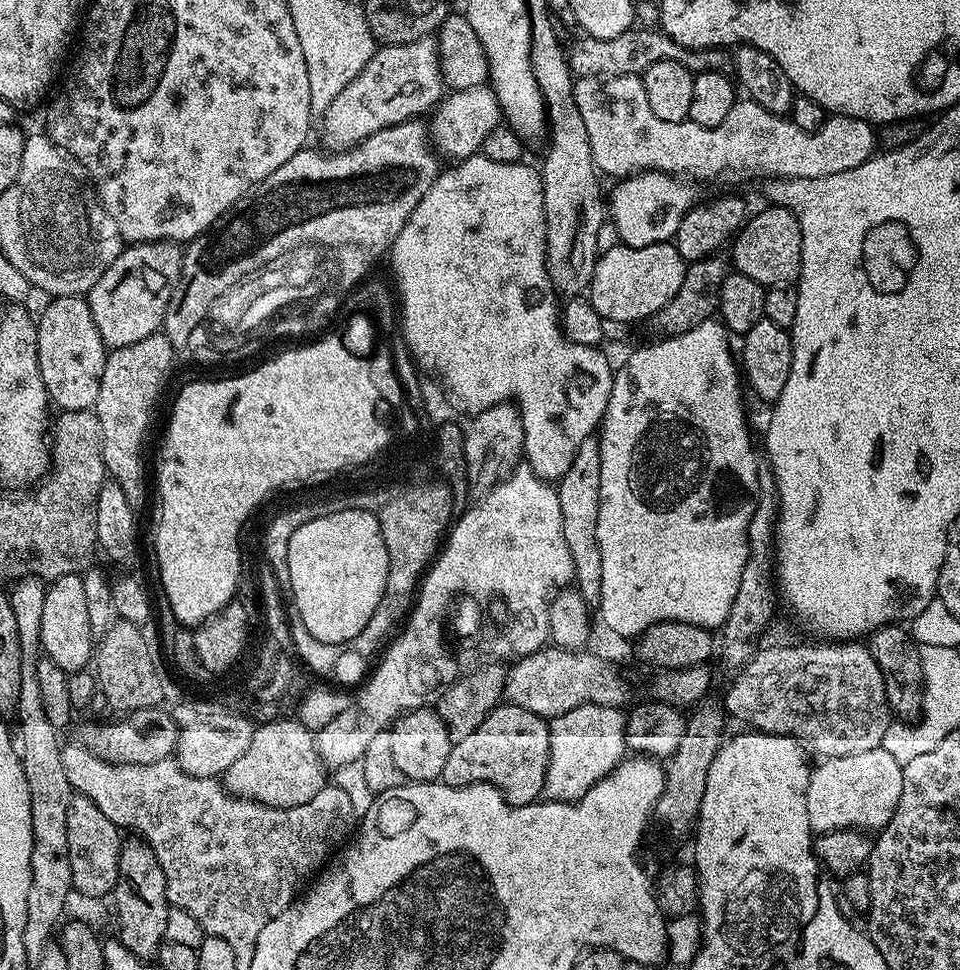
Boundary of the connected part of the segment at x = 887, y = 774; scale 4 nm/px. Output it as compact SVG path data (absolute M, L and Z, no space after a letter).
M882 747L874 750L866 750L863 754L846 754L842 758L834 758L829 756L819 761L820 765L815 765L810 774L810 782L806 786L806 814L810 814L810 826L813 833L833 832L834 830L842 830L843 828L851 828L859 830L865 834L875 833L877 830L886 827L890 822L890 818L894 818L894 810L898 806L898 798L902 798L902 770L904 766L897 762L890 754L886 754L886 750Z

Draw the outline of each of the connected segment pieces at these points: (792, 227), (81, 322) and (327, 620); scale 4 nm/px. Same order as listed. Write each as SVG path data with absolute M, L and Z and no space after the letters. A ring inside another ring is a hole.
M767 206L760 213L749 215L744 227L736 233L731 241L732 256L730 264L733 269L754 282L771 286L773 284L791 284L799 281L802 266L802 230L798 218L789 208Z
M58 296L47 301L44 313L38 316L36 345L38 362L48 399L57 409L88 410L95 405L104 369L106 349L84 296Z
M336 509L332 514L324 514L322 517L316 517L312 521L306 522L294 531L289 544L289 580L287 587L292 590L292 600L295 610L301 615L303 625L318 642L330 643L337 646L343 646L347 640L355 640L360 637L362 630L366 629L370 618L374 618L374 610L378 610L378 602L383 598L386 590L386 578L388 577L388 551L386 542L382 538L379 519L372 512L362 509Z

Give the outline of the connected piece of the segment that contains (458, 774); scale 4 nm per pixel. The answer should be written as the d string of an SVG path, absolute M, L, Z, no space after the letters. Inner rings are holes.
M504 702L486 717L482 726L478 726L478 730L474 730L474 734L466 734L466 738L453 743L450 758L446 758L446 766L442 766L440 780L452 788L464 788L467 784L489 784L504 795L506 802L510 802L513 806L526 806L537 803L544 795L549 758L548 720L530 710L522 710L522 706Z

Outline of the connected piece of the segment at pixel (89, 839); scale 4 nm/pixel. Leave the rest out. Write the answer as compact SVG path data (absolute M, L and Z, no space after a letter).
M73 794L70 798L70 810L66 810L66 834L70 838L70 874L73 889L82 894L94 895L97 898L111 897L116 890L118 858L122 843L121 829L116 827L90 798Z

